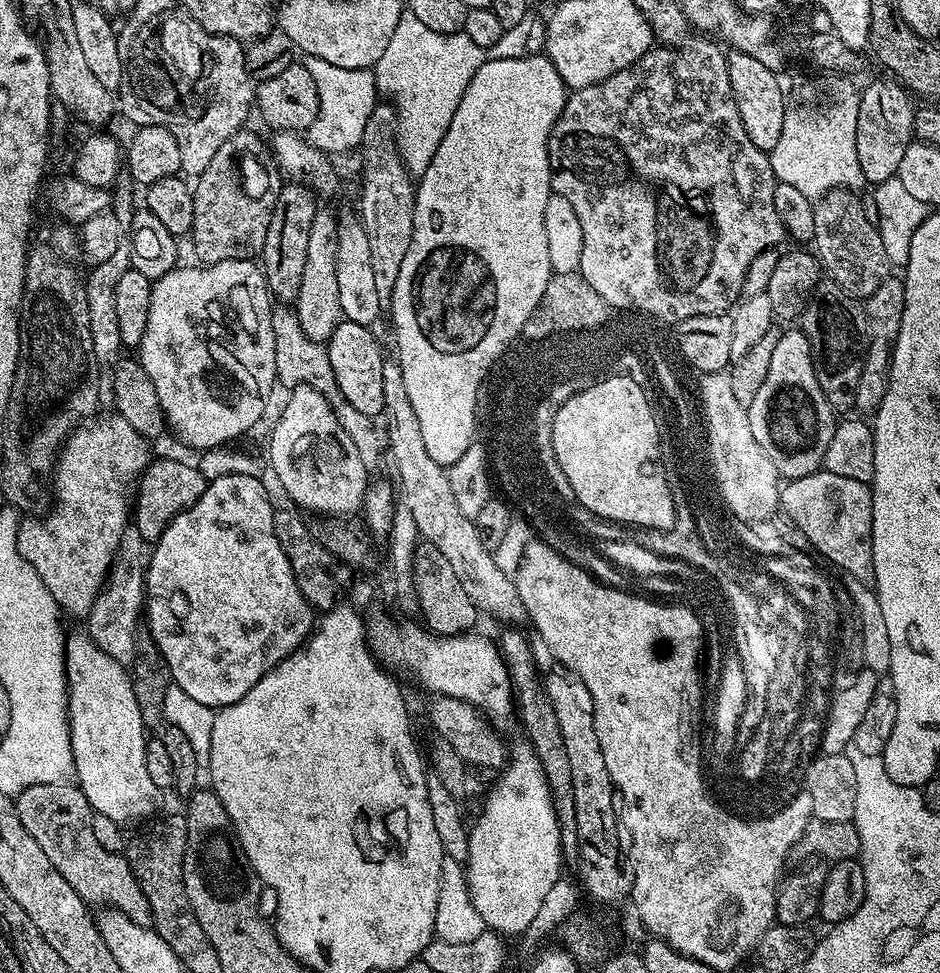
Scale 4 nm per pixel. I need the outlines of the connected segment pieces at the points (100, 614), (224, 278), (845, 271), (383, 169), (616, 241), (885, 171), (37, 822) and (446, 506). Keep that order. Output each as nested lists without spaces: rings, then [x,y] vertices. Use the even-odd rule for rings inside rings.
[[[134,526],[125,529],[112,569],[86,617],[86,631],[92,641],[104,654],[125,666],[131,665],[136,656],[137,637],[134,632],[146,602],[146,573],[151,549]]]
[[[251,260],[195,267],[177,266],[153,283],[150,318],[146,318],[138,362],[154,382],[154,394],[158,394],[167,427],[180,435],[182,443],[195,450],[209,450],[239,441],[236,439],[250,431],[268,408],[272,387],[278,384],[272,325],[274,300],[263,271]]]
[[[836,188],[815,201],[814,238],[811,243],[827,279],[844,295],[852,297],[853,301],[863,302],[870,294],[874,294],[884,279],[888,259],[882,250],[879,228],[869,209],[867,212],[863,202],[856,196],[859,195],[855,191]]]
[[[388,102],[377,103],[370,118],[366,118],[366,130],[358,149],[360,160],[364,163],[364,173],[360,176],[358,215],[366,230],[366,238],[370,238],[374,283],[378,302],[384,310],[391,309],[394,282],[398,282],[398,270],[402,270],[406,250],[410,250],[416,205],[413,177],[408,175],[400,151],[396,149],[396,126],[396,109]]]
[[[688,38],[679,46],[653,46],[630,66],[610,74],[597,84],[575,89],[565,99],[562,114],[556,119],[548,139],[552,191],[566,198],[566,202],[574,206],[574,214],[578,214],[578,222],[582,225],[582,252],[604,252],[602,266],[610,268],[612,283],[603,286],[604,296],[608,296],[608,300],[616,300],[616,304],[639,305],[648,309],[648,318],[665,320],[669,326],[698,314],[727,313],[737,299],[750,262],[754,262],[762,250],[783,245],[783,240],[786,240],[778,210],[774,210],[774,190],[778,181],[772,162],[769,153],[758,150],[758,146],[750,142],[750,134],[746,134],[746,126],[742,126],[742,118],[730,90],[725,49],[715,39],[700,39],[704,40]]]
[[[895,78],[888,80],[872,80],[859,93],[858,126],[856,127],[856,149],[858,150],[858,166],[862,166],[862,174],[869,185],[875,186],[886,182],[899,173],[902,158],[910,151],[914,137],[912,134],[912,119],[916,113],[914,100],[903,84]]]
[[[75,783],[32,784],[15,797],[16,814],[22,826],[42,846],[46,858],[70,882],[70,886],[89,905],[117,908],[126,918],[135,924],[151,925],[150,902],[142,894],[142,886],[136,880],[127,855],[102,850],[94,838],[90,823],[94,813],[88,806],[88,799],[83,790]]]
[[[385,359],[382,366],[382,402],[383,419],[388,419],[386,452],[392,455],[392,464],[396,467],[394,480],[398,485],[398,496],[402,506],[413,515],[421,537],[442,550],[450,566],[454,566],[454,574],[458,574],[458,582],[462,582],[466,598],[470,598],[476,609],[483,615],[485,612],[501,620],[501,625],[523,625],[528,620],[528,611],[526,606],[522,606],[522,598],[518,598],[515,579],[500,569],[494,552],[482,544],[475,519],[466,517],[459,510],[445,465],[434,462],[426,451],[422,426],[418,426],[418,414],[414,414],[414,406],[410,406],[410,393],[406,391],[406,381],[402,379],[399,359]]]

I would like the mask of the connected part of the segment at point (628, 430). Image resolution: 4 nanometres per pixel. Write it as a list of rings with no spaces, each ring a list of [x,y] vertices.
[[[608,380],[600,384],[600,388],[586,390],[584,396],[566,401],[556,411],[552,419],[552,440],[554,457],[566,474],[566,482],[570,482],[576,502],[592,516],[616,516],[618,522],[638,522],[639,524],[672,524],[672,503],[668,501],[668,488],[664,488],[664,476],[660,476],[660,468],[656,468],[656,428],[652,428],[652,416],[648,416],[648,404],[644,404],[644,396],[640,396],[636,384],[629,380]]]

